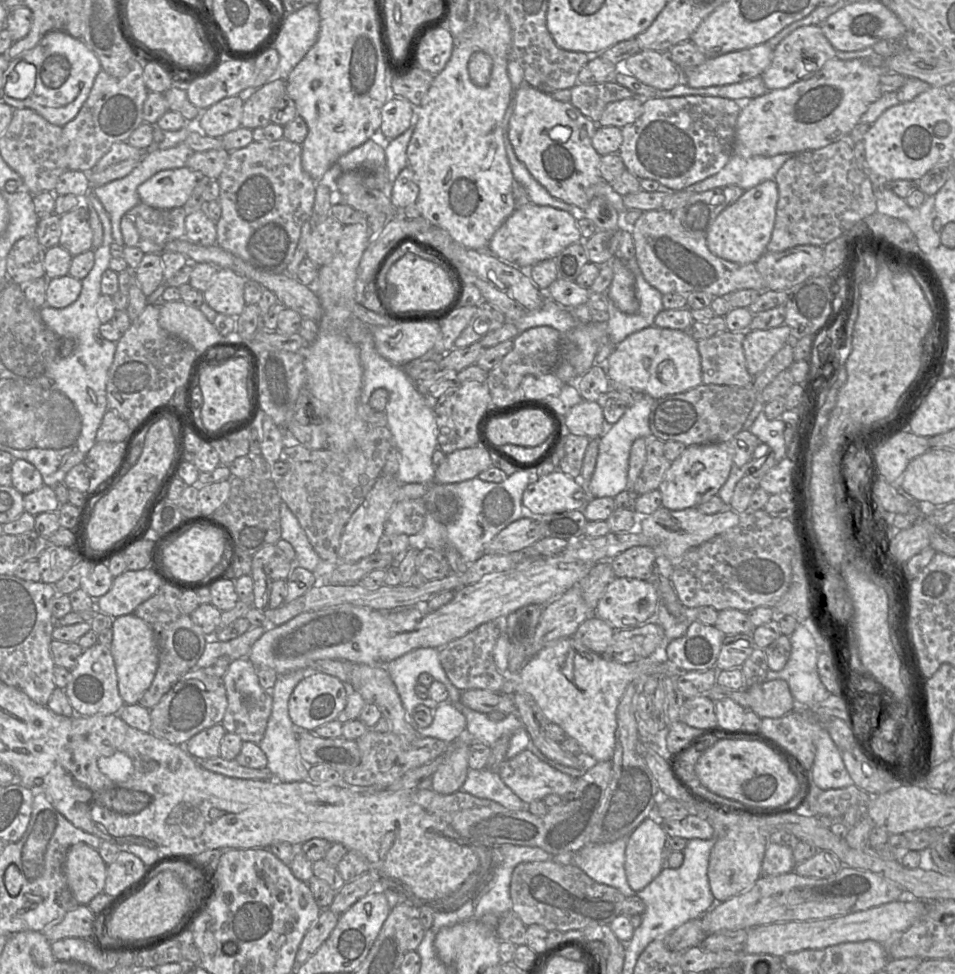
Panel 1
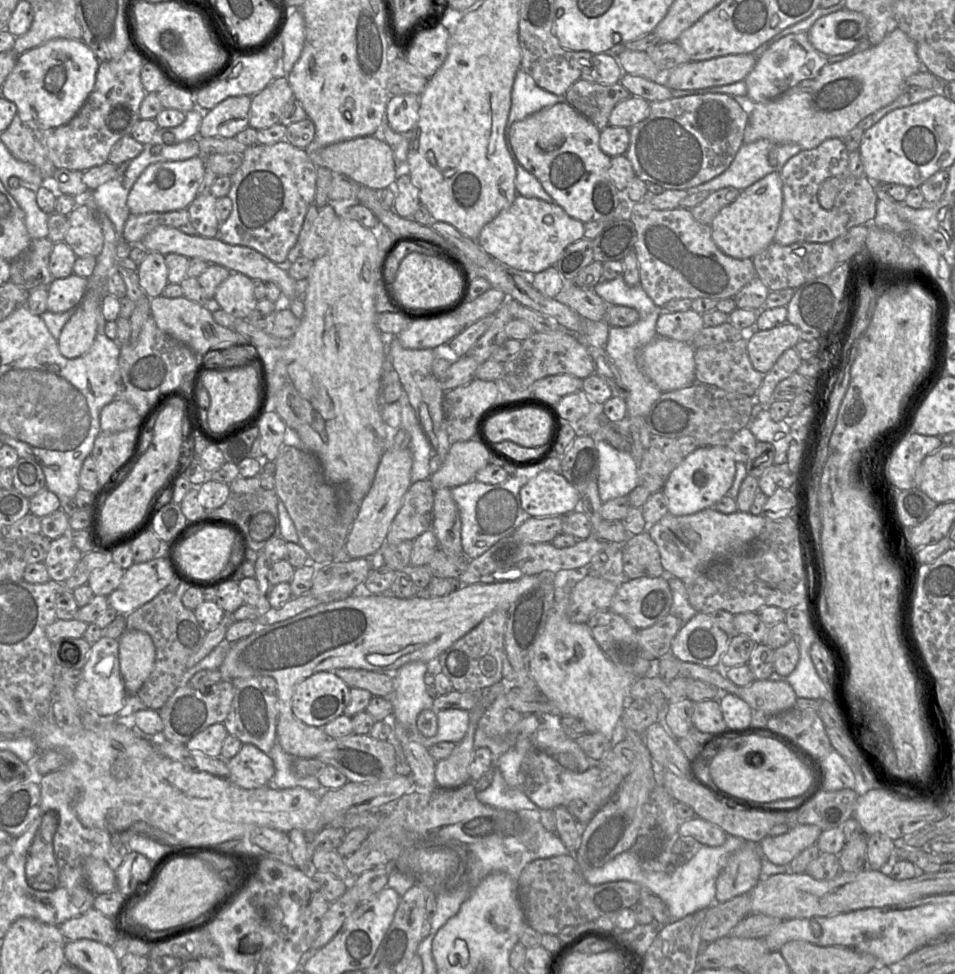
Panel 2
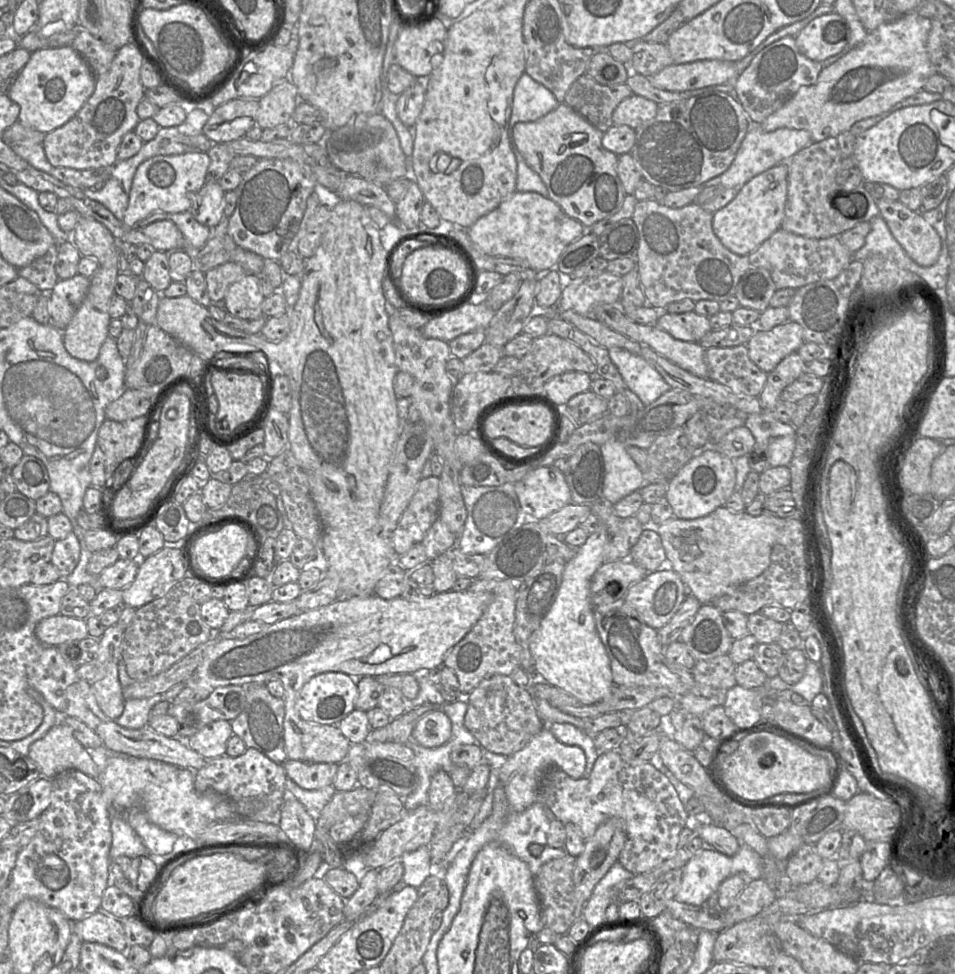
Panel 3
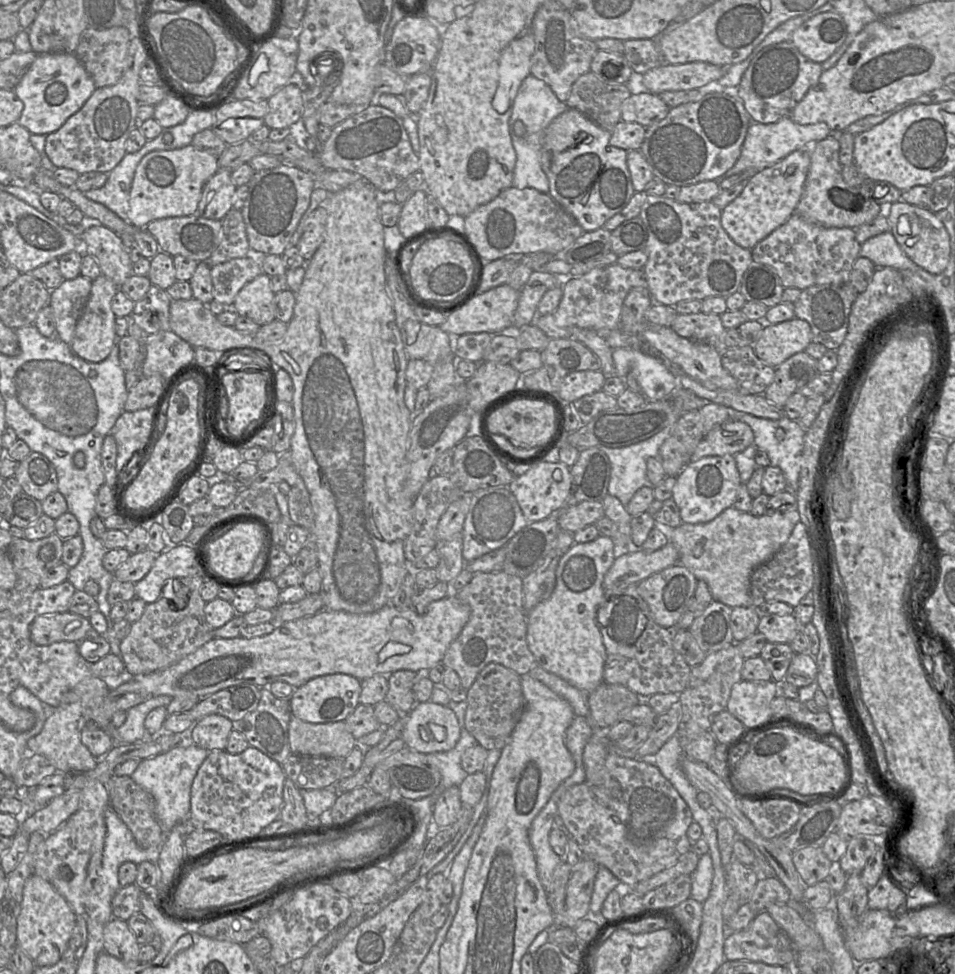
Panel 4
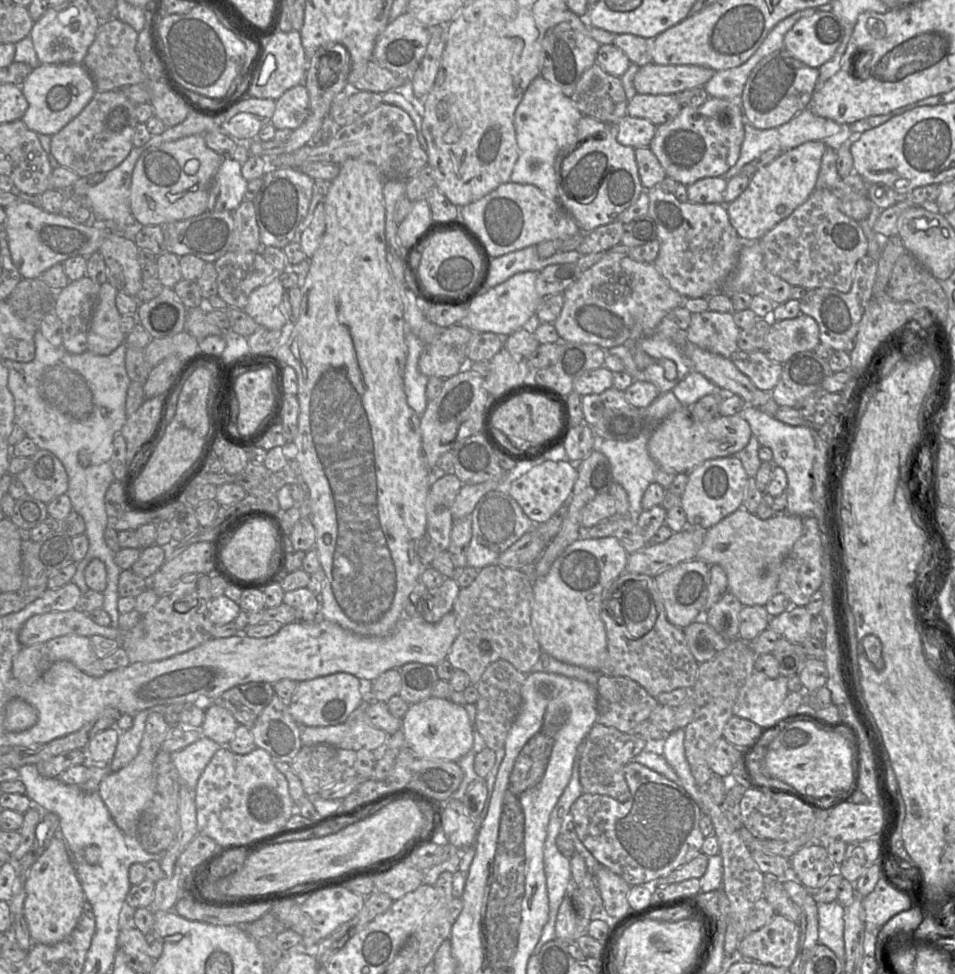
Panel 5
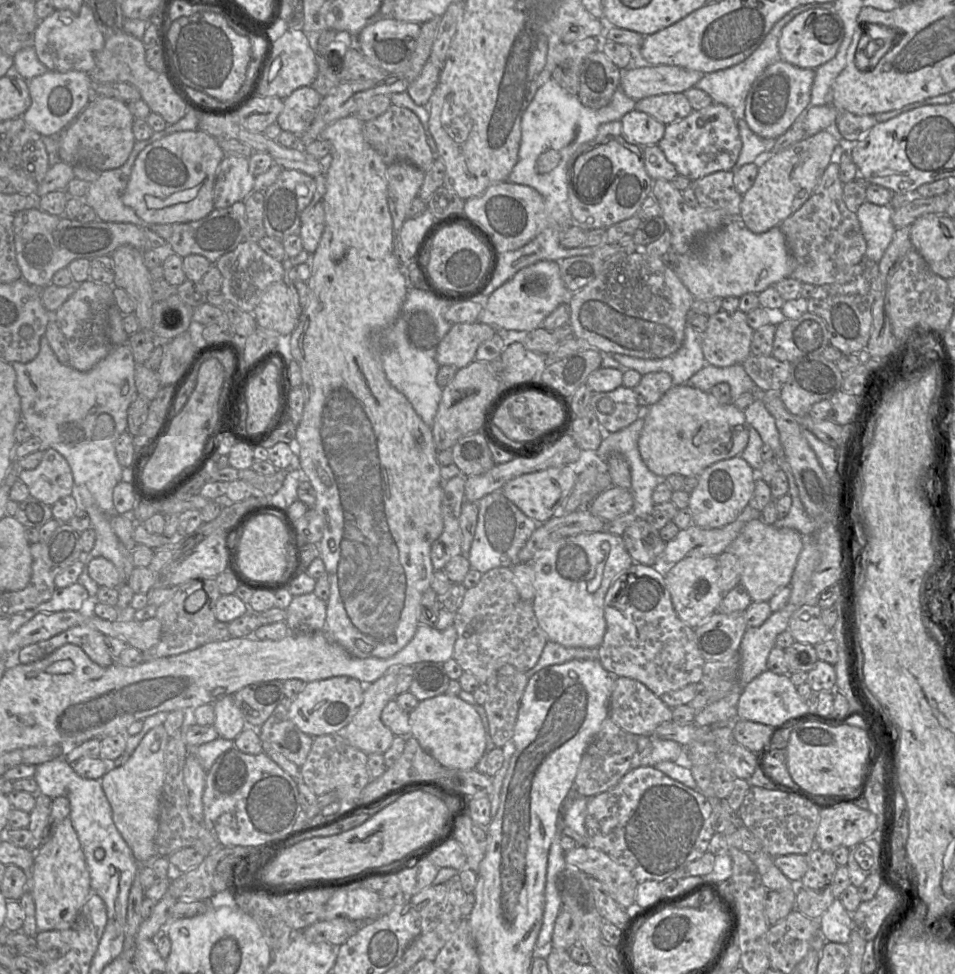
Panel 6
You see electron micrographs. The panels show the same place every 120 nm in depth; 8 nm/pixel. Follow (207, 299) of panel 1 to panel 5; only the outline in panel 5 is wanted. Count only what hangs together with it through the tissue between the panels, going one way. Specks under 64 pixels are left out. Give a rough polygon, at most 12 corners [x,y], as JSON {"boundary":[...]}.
{"boundary":[[279,277],[250,293],[243,310],[259,327],[286,324]]}

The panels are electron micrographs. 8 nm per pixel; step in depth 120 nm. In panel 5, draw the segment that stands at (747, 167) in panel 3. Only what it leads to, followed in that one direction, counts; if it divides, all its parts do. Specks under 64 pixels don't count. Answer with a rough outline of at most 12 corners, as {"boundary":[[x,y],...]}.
{"boundary":[[809,108],[769,129],[744,125],[740,156],[727,181],[771,148],[789,150],[841,132]]}

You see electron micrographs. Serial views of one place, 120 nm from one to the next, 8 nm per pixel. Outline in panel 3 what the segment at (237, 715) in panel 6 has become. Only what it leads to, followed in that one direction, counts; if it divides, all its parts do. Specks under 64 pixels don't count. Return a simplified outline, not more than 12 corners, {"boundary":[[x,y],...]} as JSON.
{"boundary":[[216,720],[185,741],[207,760],[226,755],[229,721]]}

